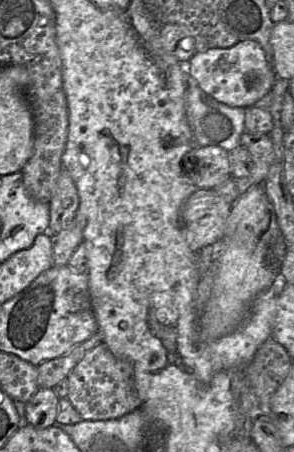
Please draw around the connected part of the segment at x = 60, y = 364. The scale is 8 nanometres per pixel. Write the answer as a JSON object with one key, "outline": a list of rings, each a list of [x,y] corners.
{"outline":[[[96,332],[69,353],[38,365],[37,385],[39,389],[53,389],[60,381],[67,378],[71,370],[87,352],[100,343],[102,343],[102,335]]]}

